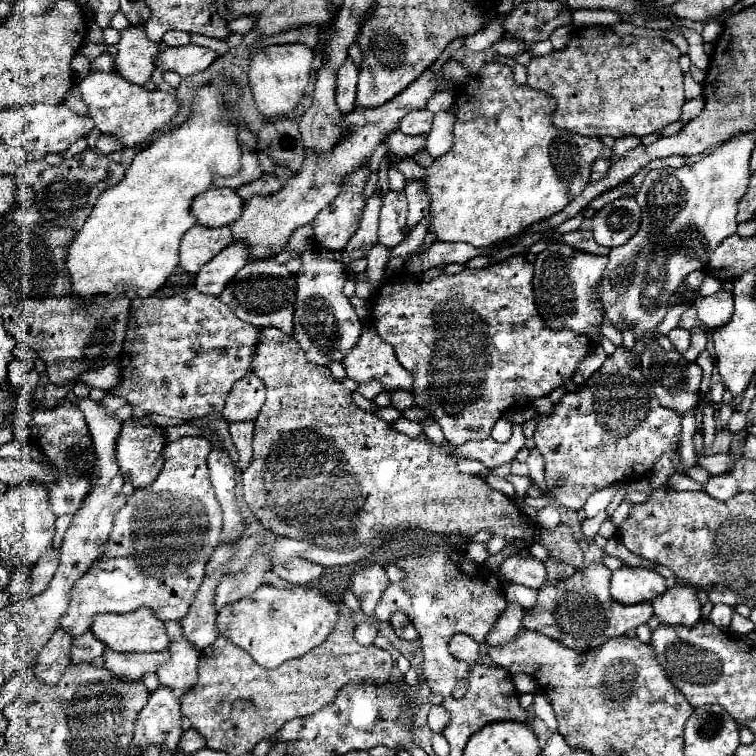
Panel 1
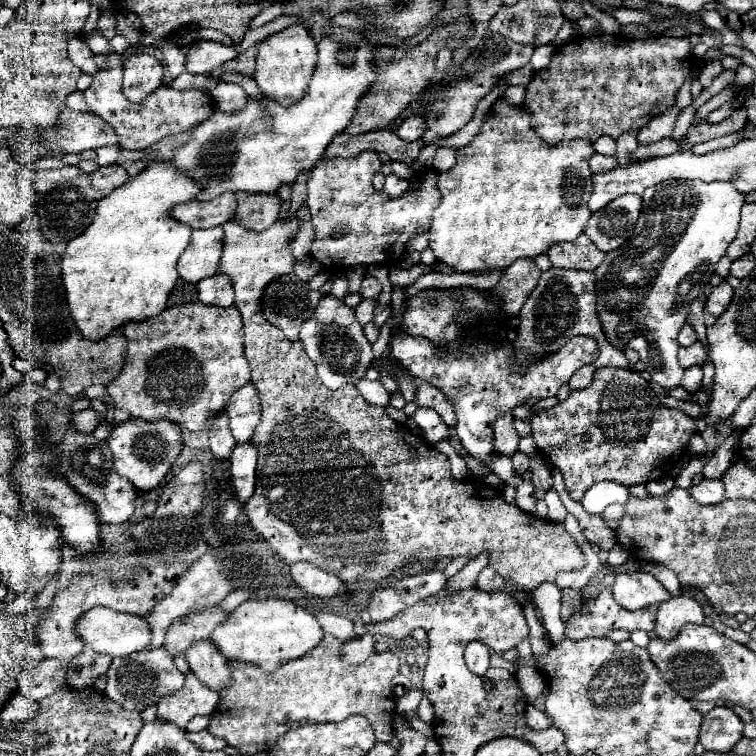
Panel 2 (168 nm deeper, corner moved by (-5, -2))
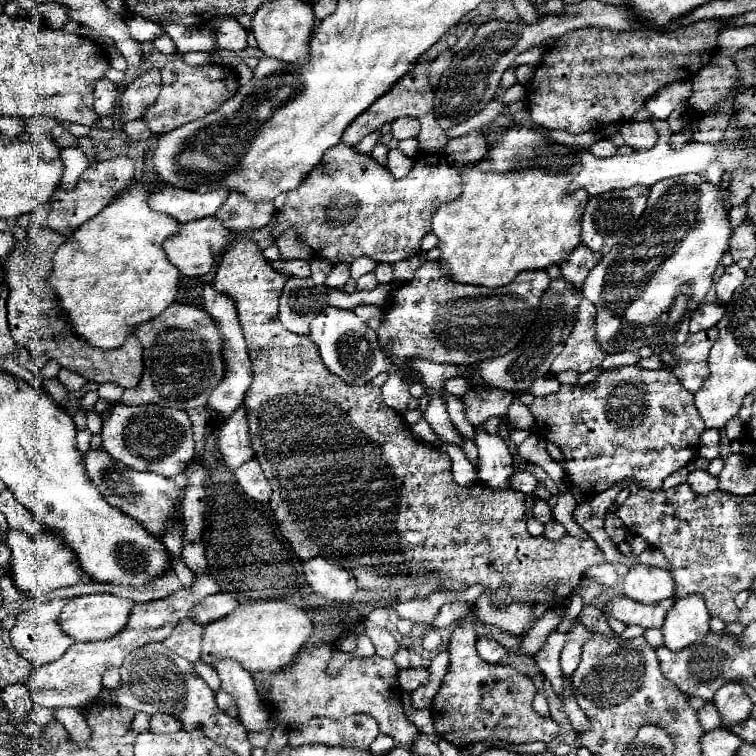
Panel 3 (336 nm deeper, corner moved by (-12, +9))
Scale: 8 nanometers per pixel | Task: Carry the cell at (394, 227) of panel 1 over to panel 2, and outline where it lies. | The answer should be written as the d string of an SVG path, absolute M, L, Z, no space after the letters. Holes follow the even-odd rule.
M393 173L387 175L385 179L385 193L391 197L391 199L399 199L401 195L405 195L405 191L409 189L409 183L405 179L399 179L395 177Z

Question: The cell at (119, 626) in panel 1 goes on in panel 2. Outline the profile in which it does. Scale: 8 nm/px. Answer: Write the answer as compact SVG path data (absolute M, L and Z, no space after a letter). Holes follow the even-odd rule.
M93 607L91 611L83 613L81 619L77 621L77 633L93 651L111 655L111 657L127 657L137 651L147 651L149 639L153 637L153 631L149 631L149 625L145 623L143 617L129 615L129 613L117 613L105 607Z

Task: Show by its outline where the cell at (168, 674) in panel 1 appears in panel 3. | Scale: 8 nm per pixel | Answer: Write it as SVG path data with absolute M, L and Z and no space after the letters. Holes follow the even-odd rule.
M160 714L160 716L152 716L150 718L150 732L156 734L170 734L170 732L178 732L182 726L174 716L168 714Z

